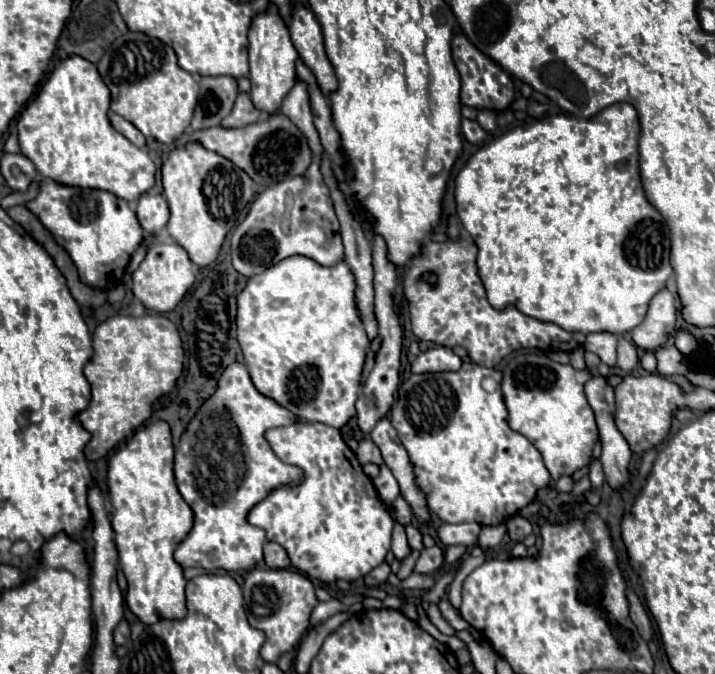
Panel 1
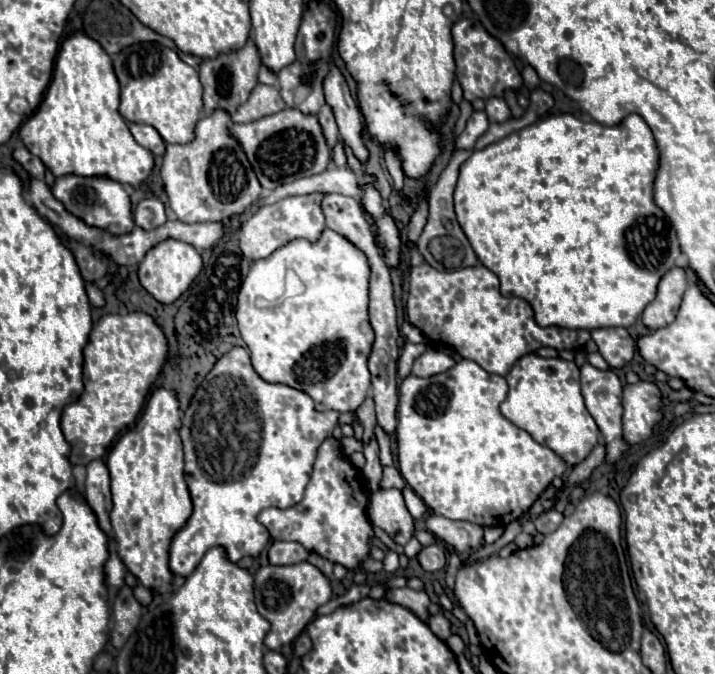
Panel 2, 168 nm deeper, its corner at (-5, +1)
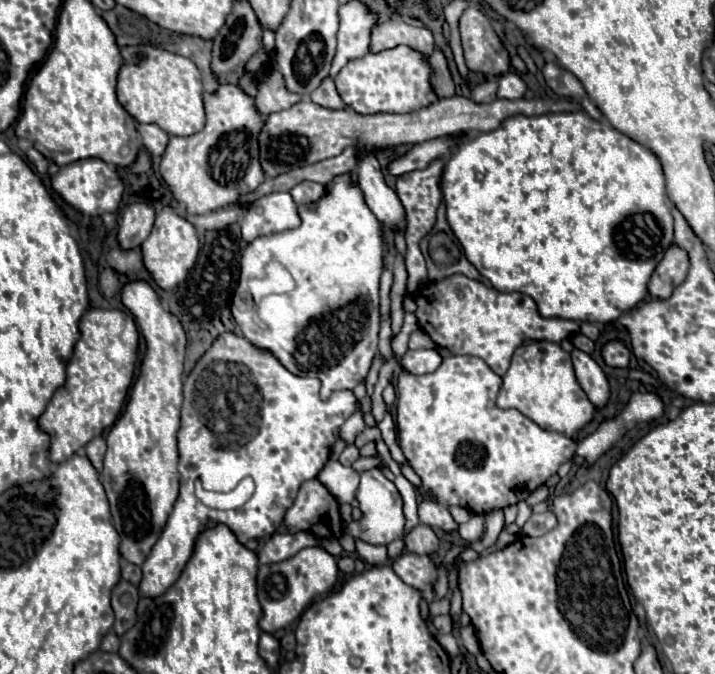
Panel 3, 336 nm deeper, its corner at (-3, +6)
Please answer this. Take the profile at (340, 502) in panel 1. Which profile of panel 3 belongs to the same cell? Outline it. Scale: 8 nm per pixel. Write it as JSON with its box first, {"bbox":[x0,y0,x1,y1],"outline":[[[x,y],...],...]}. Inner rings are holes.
{"bbox":[286,478,342,538],"outline":[[[314,478],[302,484],[294,506],[286,512],[288,532],[312,532],[320,538],[340,538],[342,520],[336,498]]]}

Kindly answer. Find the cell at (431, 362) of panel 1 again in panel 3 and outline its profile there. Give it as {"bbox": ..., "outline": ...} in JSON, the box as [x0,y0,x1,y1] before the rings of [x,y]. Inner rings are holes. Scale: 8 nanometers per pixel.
{"bbox":[400,350,442,374],"outline":[[[406,350],[406,354],[400,360],[400,366],[404,372],[410,374],[428,374],[434,372],[440,366],[442,358],[436,350]]]}

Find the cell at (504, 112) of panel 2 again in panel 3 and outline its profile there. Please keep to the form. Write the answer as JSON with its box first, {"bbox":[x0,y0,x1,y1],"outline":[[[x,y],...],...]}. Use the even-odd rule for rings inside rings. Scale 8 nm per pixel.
{"bbox":[498,72,528,100],"outline":[[[506,72],[498,78],[498,98],[508,98],[508,100],[522,98],[526,88],[528,88],[526,82],[516,72]]]}

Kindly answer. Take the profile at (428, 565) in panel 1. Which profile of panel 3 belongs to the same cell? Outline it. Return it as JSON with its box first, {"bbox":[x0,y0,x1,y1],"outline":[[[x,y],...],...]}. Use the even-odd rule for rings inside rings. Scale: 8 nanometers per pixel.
{"bbox":[404,524,438,554],"outline":[[[418,524],[404,536],[406,550],[412,554],[434,554],[438,550],[438,536],[426,524]]]}

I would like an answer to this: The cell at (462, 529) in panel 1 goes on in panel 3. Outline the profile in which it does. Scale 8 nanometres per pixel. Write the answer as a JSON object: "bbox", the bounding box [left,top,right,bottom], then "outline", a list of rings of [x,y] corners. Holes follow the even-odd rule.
{"bbox":[418,498,458,530],"outline":[[[424,498],[420,504],[418,504],[418,516],[420,516],[420,522],[422,524],[428,524],[428,526],[438,526],[442,530],[456,530],[458,524],[452,520],[450,512],[446,506],[438,504],[436,500],[432,498]]]}

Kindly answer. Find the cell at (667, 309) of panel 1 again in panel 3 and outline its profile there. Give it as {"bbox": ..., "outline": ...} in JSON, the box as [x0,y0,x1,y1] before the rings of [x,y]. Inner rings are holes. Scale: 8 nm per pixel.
{"bbox":[648,244,690,298],"outline":[[[672,244],[664,258],[658,262],[648,290],[654,298],[668,298],[672,294],[672,290],[684,282],[686,274],[690,268],[690,260],[688,260],[688,252],[684,248],[678,248],[676,244]]]}

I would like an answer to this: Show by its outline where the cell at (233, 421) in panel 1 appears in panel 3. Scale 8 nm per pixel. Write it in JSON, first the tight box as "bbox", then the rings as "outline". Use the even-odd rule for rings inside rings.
{"bbox":[138,332,358,598],"outline":[[[224,332],[214,340],[210,350],[196,362],[196,366],[184,382],[182,428],[178,432],[180,496],[158,542],[154,544],[146,562],[142,564],[142,582],[138,588],[146,598],[156,598],[164,594],[174,584],[174,580],[178,580],[184,564],[192,556],[196,536],[204,528],[224,522],[242,544],[246,544],[252,538],[266,538],[280,528],[284,514],[294,504],[302,482],[318,476],[318,472],[330,458],[330,450],[338,438],[340,426],[356,412],[358,406],[358,400],[352,390],[332,392],[328,400],[320,400],[318,388],[318,378],[294,376],[280,364],[280,360],[272,352],[266,352],[250,344],[244,336]],[[244,476],[254,478],[256,492],[242,508],[228,512],[212,510],[194,496],[196,478],[202,480],[204,488],[232,490]]]}

